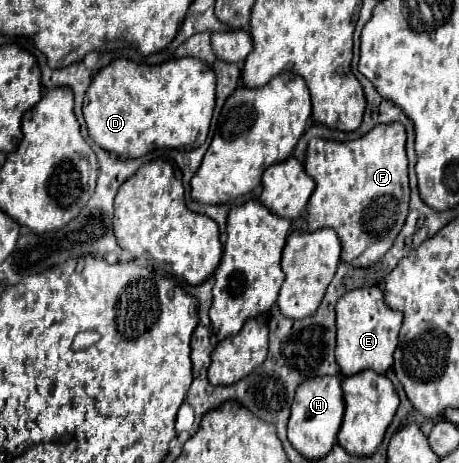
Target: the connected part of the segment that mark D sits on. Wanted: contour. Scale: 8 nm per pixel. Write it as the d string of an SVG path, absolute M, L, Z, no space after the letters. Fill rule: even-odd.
M119 58L93 76L83 100L83 116L95 144L125 158L141 158L157 148L195 150L209 132L213 90L215 72L197 58L173 58L159 66Z

